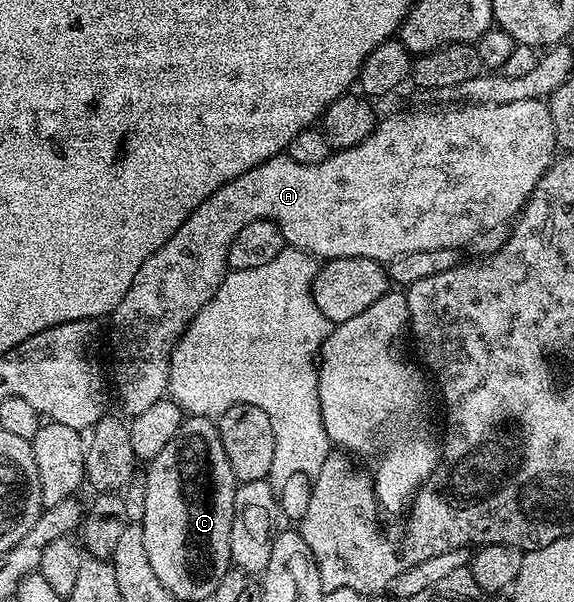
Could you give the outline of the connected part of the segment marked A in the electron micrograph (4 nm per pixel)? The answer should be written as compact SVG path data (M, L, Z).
M527 100L526 102L509 102L506 106L461 103L459 106L452 107L456 108L420 108L417 112L396 112L393 116L386 117L385 120L383 117L377 123L376 130L370 134L370 138L366 138L353 148L333 151L332 155L326 158L326 162L314 166L302 166L286 154L281 154L246 170L246 174L238 174L238 178L234 178L226 186L214 190L214 194L210 194L210 198L206 198L206 202L202 202L202 206L198 206L198 210L194 210L194 214L190 214L190 218L186 218L186 222L182 222L182 226L178 226L178 230L168 239L164 247L159 248L154 254L150 254L150 258L146 258L146 262L142 262L142 270L138 270L138 274L134 274L134 282L130 282L130 290L126 290L126 298L122 298L122 302L118 302L118 306L112 311L110 317L112 329L106 332L106 340L112 343L112 352L116 355L116 361L112 364L112 372L110 368L110 384L113 389L116 387L116 396L120 399L121 406L128 411L127 415L134 417L142 414L142 410L154 406L154 402L163 400L168 396L168 379L172 369L174 346L180 340L180 335L184 333L184 329L198 314L198 310L202 310L202 306L206 306L206 302L210 302L210 298L216 295L216 287L224 281L224 277L229 271L228 251L230 246L234 242L234 238L250 222L258 222L259 220L274 222L278 226L278 230L282 230L285 245L309 252L313 258L319 258L324 262L338 258L370 258L371 260L387 262L394 259L398 254L410 254L414 250L442 250L443 248L460 250L463 249L463 244L478 239L483 232L492 232L495 228L502 227L504 223L507 225L509 222L515 221L521 208L530 198L534 186L538 186L542 174L546 174L546 170L558 155L558 145L554 134L554 118L550 118L547 103L544 100Z

